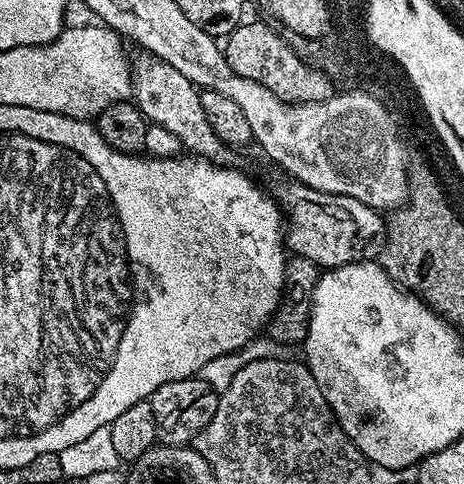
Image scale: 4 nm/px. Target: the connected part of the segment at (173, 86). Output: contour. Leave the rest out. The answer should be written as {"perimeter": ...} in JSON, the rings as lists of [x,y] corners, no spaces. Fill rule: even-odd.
{"perimeter":[[[141,54],[131,68],[133,77],[133,95],[137,109],[144,114],[150,125],[162,128],[169,136],[177,136],[186,153],[202,156],[204,160],[211,160],[215,164],[228,165],[230,145],[224,144],[211,130],[211,122],[207,122],[207,114],[203,114],[201,92],[197,85],[192,84],[175,66],[157,59],[156,56]]]}

